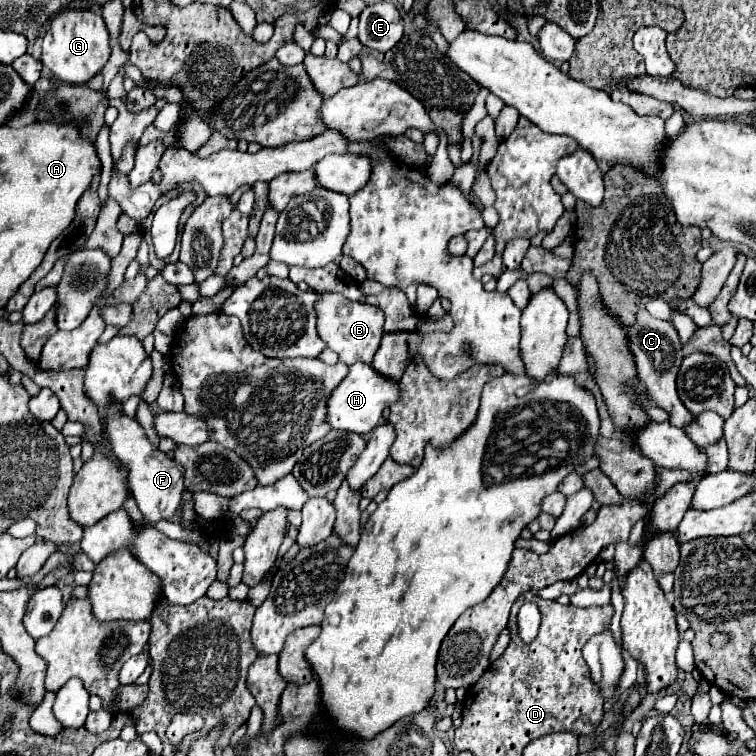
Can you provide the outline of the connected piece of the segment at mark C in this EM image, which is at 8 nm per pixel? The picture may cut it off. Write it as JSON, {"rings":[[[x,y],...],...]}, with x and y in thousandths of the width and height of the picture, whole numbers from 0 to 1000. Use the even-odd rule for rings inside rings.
{"rings":[[[852,407],[841,415],[839,429],[828,434],[828,444],[831,444],[833,468],[839,471],[839,479],[841,479],[844,500],[854,511],[862,532],[868,532],[873,540],[886,545],[886,561],[889,563],[905,566],[915,556],[915,548],[910,545],[910,540],[899,532],[899,526],[894,521],[894,492],[897,492],[899,479],[905,474],[902,471],[902,452],[897,447],[894,434],[886,426],[862,421],[857,415],[857,410]]]}

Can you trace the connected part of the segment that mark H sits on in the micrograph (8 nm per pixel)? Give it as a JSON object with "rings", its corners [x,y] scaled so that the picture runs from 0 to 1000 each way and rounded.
{"rings":[[[471,479],[463,484],[460,497],[437,521],[431,558],[442,569],[458,569],[458,571],[474,571],[474,574],[492,571],[500,563],[505,542],[519,532],[524,532],[524,526],[529,526],[526,505],[513,505],[513,500],[495,495],[492,484],[481,484]]]}

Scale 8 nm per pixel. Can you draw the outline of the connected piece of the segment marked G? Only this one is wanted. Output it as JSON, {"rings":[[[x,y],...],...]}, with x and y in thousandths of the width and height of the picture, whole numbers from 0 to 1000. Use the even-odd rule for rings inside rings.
{"rings":[[[82,13],[69,24],[58,48],[56,85],[63,95],[90,111],[114,111],[146,77],[146,48],[135,21],[124,13]]]}

